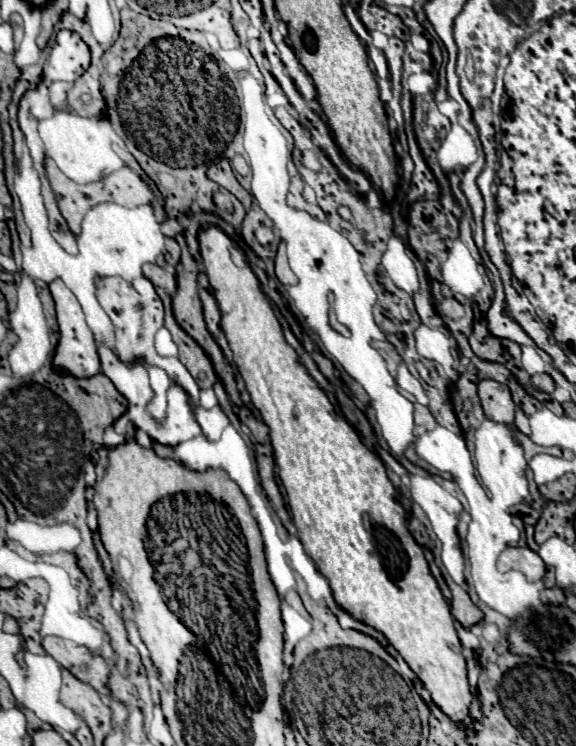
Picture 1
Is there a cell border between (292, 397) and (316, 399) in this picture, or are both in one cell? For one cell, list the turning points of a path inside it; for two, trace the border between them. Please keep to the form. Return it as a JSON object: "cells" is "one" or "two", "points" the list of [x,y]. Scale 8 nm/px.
{"cells":"one","points":[[304,396]]}

